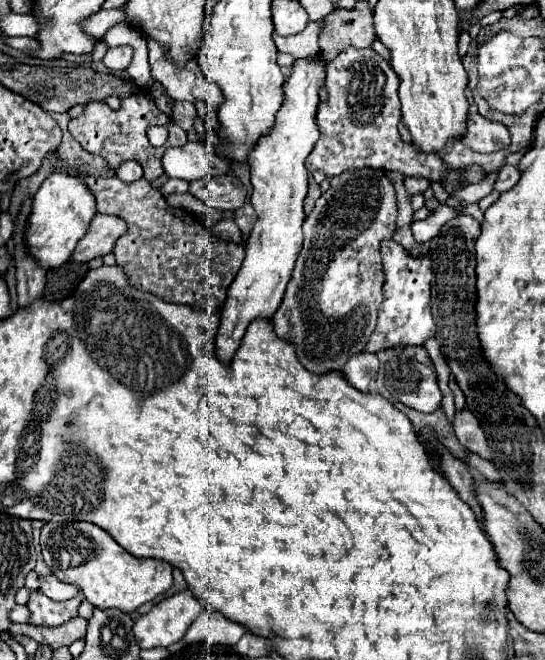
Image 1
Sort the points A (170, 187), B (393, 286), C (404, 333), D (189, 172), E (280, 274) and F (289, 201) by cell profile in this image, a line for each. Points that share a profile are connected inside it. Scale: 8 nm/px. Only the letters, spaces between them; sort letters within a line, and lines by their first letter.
A
B C
D
E F

